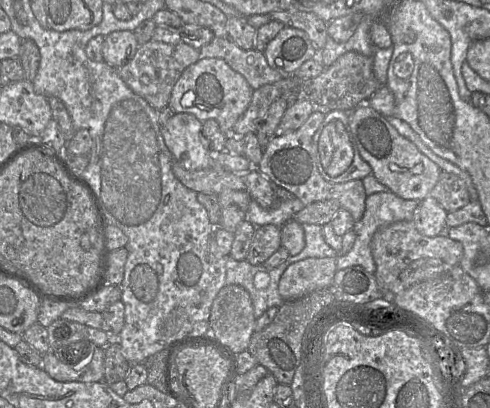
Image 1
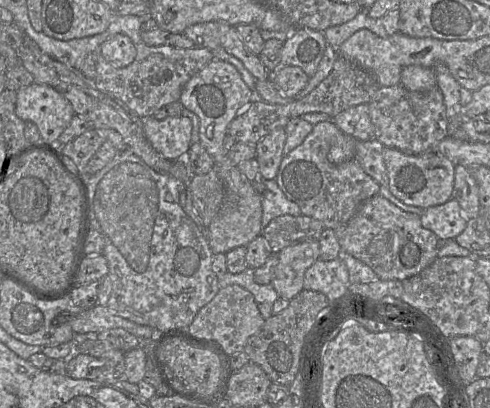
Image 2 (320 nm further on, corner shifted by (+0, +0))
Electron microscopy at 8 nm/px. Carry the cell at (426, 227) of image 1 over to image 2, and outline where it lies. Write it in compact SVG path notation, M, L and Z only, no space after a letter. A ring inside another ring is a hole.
M452 198L444 204L425 209L420 219L423 227L434 232L442 241L455 240L465 230L468 221L459 203Z

